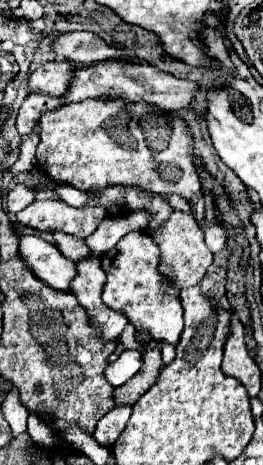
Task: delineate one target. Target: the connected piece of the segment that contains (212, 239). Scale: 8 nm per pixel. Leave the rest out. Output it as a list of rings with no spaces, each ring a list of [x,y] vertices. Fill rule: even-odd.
[[[197,220],[199,228],[205,234],[205,244],[211,248],[211,252],[219,252],[227,244],[227,232],[217,220]]]

